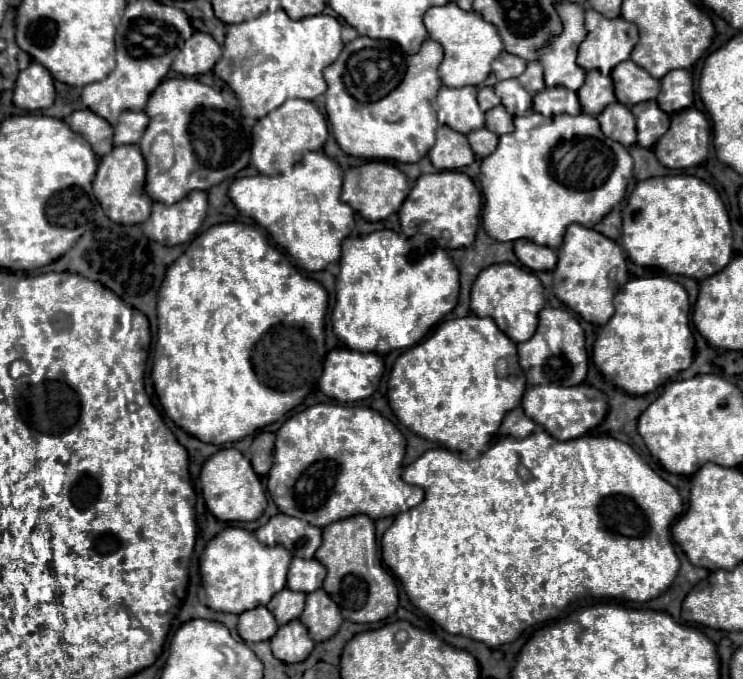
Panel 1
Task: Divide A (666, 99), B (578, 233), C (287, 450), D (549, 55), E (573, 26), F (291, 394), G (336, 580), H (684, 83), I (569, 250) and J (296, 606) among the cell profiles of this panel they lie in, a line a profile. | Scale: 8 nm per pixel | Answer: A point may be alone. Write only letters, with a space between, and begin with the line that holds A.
A H
B I
C
D E
F
G
J

